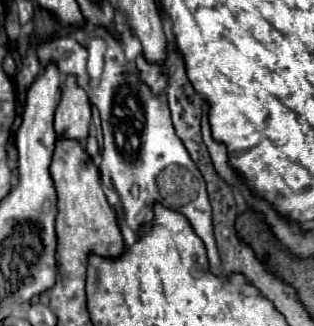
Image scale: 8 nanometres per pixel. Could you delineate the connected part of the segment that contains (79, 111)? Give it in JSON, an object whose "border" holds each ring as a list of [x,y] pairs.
{"border":[[[68,75],[60,93],[60,103],[56,107],[56,135],[68,139],[86,139],[90,129],[92,109],[88,93],[78,85],[74,75]]]}

